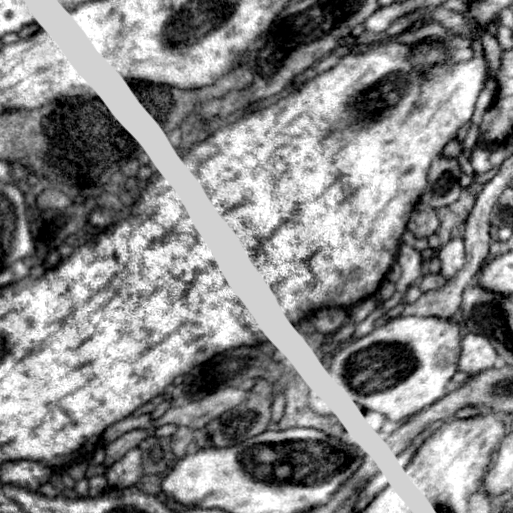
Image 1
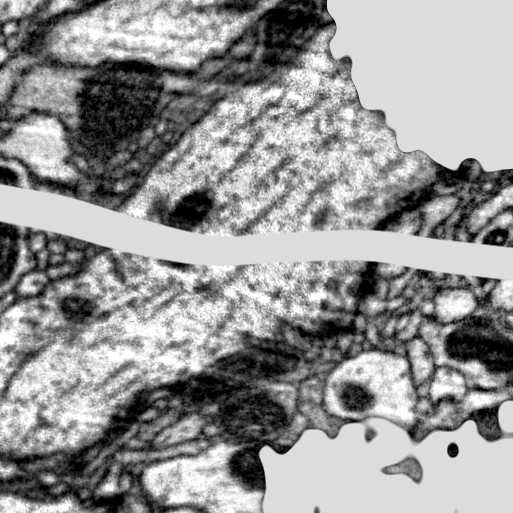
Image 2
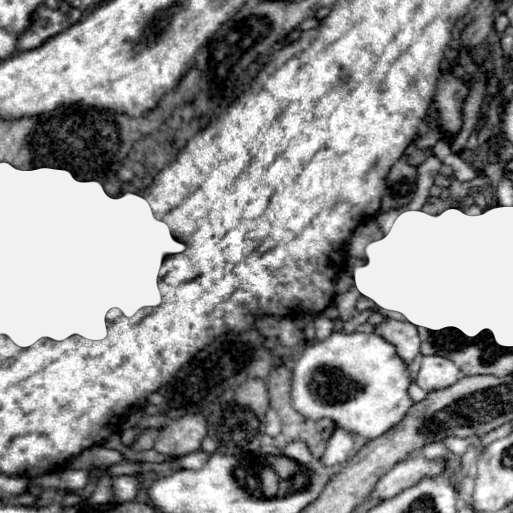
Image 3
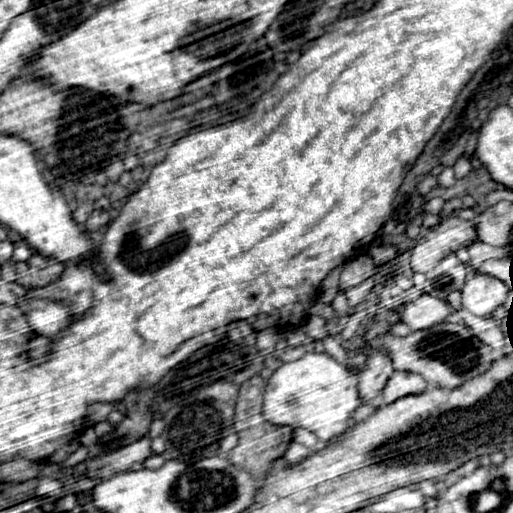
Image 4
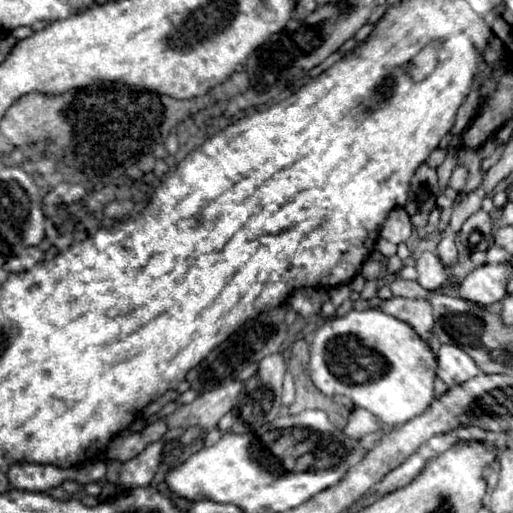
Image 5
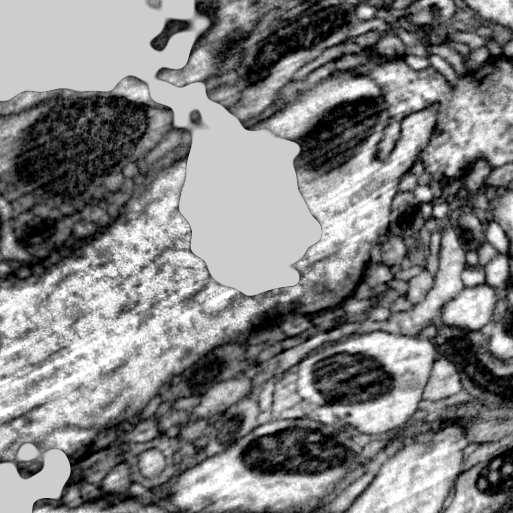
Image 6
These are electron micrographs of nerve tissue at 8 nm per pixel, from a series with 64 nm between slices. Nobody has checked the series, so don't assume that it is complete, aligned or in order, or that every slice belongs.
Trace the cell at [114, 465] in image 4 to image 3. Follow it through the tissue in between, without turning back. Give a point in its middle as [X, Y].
[184, 436]

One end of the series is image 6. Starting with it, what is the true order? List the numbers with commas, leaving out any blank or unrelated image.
6, 1, 5, 3, 2, 4

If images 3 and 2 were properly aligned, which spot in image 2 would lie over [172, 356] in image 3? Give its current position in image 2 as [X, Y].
[205, 356]

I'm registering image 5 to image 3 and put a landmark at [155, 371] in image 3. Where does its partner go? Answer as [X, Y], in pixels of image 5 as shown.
[192, 349]

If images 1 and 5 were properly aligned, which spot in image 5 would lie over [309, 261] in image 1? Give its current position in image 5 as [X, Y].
[292, 249]

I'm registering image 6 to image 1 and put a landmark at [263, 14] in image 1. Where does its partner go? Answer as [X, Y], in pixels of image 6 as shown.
[251, 24]

